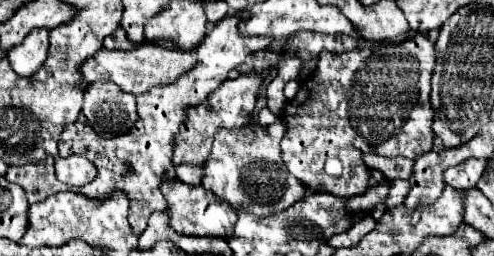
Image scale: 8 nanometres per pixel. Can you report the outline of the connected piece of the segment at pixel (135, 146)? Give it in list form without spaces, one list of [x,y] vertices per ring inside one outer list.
[[[221,21],[215,25],[215,29],[203,39],[203,43],[197,47],[197,65],[193,71],[179,77],[173,85],[165,87],[151,87],[151,91],[145,91],[137,97],[137,111],[139,119],[135,121],[135,127],[127,131],[127,135],[119,137],[101,137],[93,131],[87,123],[71,123],[63,129],[59,139],[59,155],[83,155],[91,159],[91,163],[97,167],[97,179],[91,183],[93,195],[109,195],[115,189],[121,189],[129,197],[129,223],[131,229],[141,235],[147,227],[147,219],[155,211],[165,211],[167,201],[163,199],[163,193],[159,191],[161,181],[175,179],[175,167],[171,163],[171,149],[173,149],[173,137],[179,131],[183,123],[185,109],[191,105],[199,105],[207,99],[215,87],[219,87],[227,73],[235,67],[239,67],[247,55],[255,51],[263,51],[271,45],[273,39],[259,39],[259,35],[253,35],[247,39],[245,35],[239,35],[239,31],[229,29],[229,21]]]

